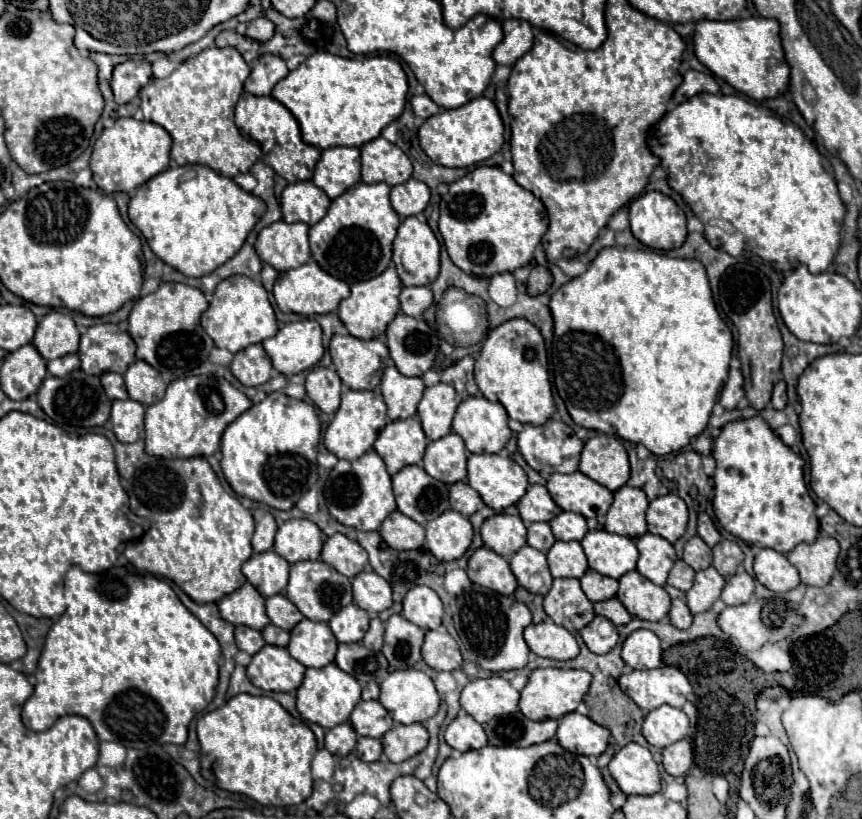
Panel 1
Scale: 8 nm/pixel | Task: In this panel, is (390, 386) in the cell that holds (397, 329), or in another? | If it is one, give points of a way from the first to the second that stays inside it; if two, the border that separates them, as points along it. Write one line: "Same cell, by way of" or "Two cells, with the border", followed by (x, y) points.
Two cells, with the border (391, 363), (393, 365), (396, 365), (396, 368), (402, 374), (404, 374), (404, 376), (420, 377)

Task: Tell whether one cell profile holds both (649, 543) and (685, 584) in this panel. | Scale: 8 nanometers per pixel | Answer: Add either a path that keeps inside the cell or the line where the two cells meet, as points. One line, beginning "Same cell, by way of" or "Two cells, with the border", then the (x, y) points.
Two cells, with the border (667, 583), (670, 570), (674, 567), (674, 562), (676, 562), (677, 559)

